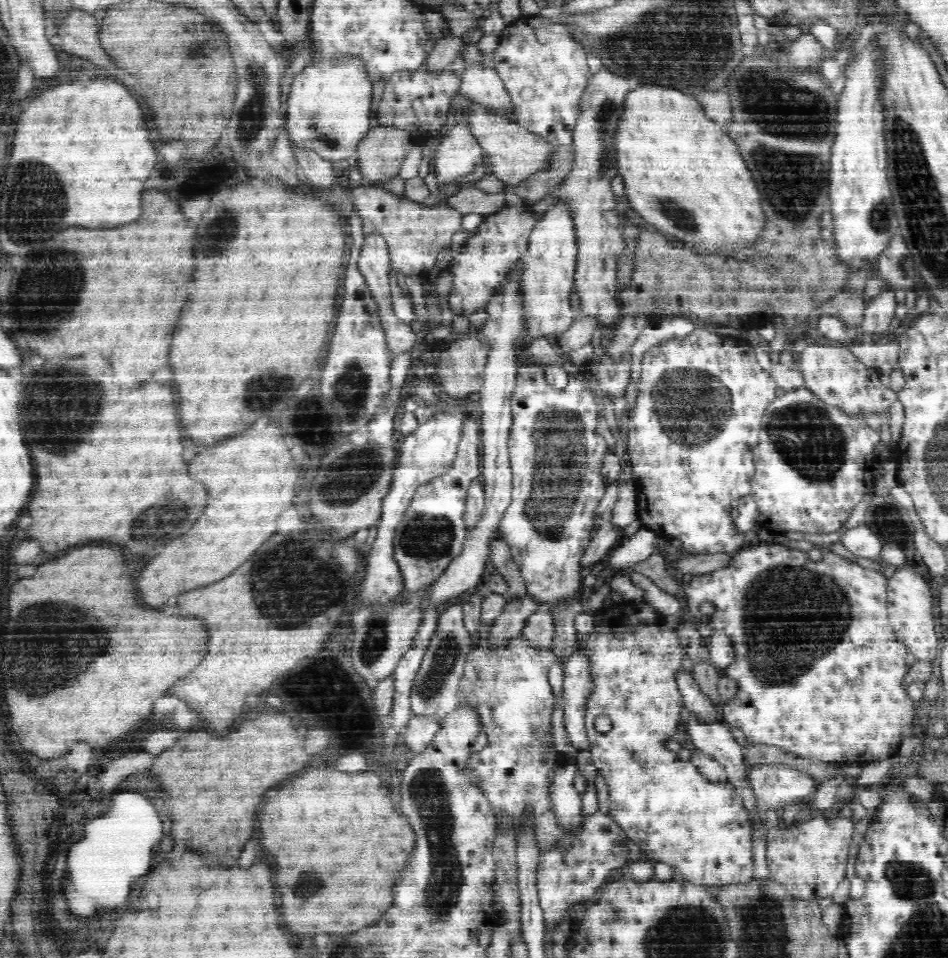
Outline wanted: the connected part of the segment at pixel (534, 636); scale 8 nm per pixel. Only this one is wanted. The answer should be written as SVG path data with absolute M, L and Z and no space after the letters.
M544 606L538 607L526 618L521 636L527 643L539 649L550 649L555 631L553 616Z

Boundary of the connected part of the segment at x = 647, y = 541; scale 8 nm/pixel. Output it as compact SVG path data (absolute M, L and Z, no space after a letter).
M644 526L632 536L618 542L618 548L611 552L610 564L615 570L626 572L632 564L646 560L655 552L657 534Z

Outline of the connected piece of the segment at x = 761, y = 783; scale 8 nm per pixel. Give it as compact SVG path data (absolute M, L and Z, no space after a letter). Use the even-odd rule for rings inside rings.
M779 764L751 766L748 777L758 795L758 805L765 813L769 808L776 810L792 800L813 795L820 783L804 769Z

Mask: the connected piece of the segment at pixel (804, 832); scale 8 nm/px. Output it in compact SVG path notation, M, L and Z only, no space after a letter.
M843 816L832 819L817 817L802 825L792 825L788 830L778 826L768 828L766 858L772 880L783 884L788 893L798 898L830 898L844 877L853 832L854 823Z

